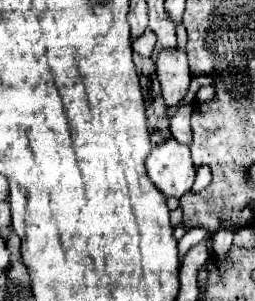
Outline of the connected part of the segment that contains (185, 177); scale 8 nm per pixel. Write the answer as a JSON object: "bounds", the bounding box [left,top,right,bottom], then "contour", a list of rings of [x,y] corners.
{"bounds":[145,136,195,198],"contour":[[[173,136],[151,150],[149,158],[145,160],[145,168],[153,184],[167,198],[181,198],[191,190],[195,180],[195,166],[189,146],[179,144]]]}

